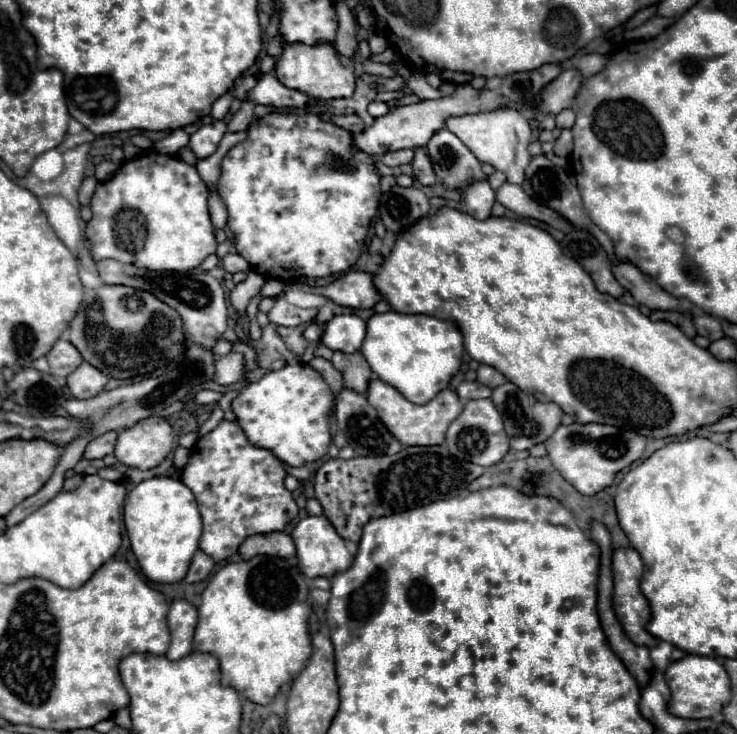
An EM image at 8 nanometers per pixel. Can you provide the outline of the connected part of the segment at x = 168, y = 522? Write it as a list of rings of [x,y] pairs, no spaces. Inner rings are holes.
[[[151,477],[131,489],[125,501],[125,529],[143,575],[155,583],[177,583],[187,575],[201,539],[201,515],[189,487],[173,477]]]

